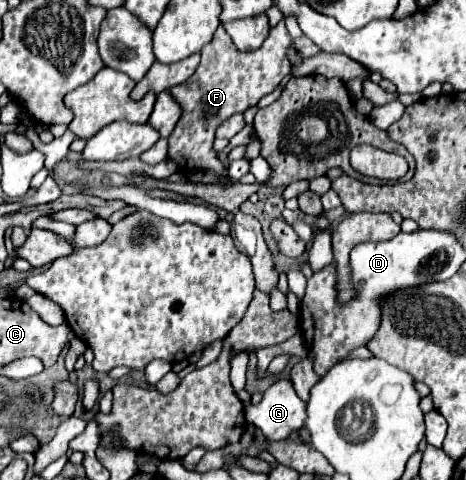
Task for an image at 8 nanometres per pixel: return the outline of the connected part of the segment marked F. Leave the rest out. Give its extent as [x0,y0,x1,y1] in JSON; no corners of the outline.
[168,20,292,174]

